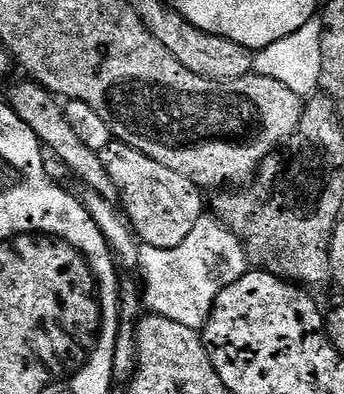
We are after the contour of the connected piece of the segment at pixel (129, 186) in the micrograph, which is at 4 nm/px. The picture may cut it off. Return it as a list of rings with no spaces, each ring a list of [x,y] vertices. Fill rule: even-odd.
[[[113,140],[105,150],[99,151],[99,155],[110,180],[114,182],[114,188],[118,190],[122,213],[132,227],[132,233],[143,245],[178,248],[178,244],[194,232],[194,224],[198,224],[206,210],[206,198],[204,202],[201,187],[186,180],[186,176],[178,176],[178,172],[170,172],[166,164],[150,160],[150,156],[130,148],[124,142]]]

